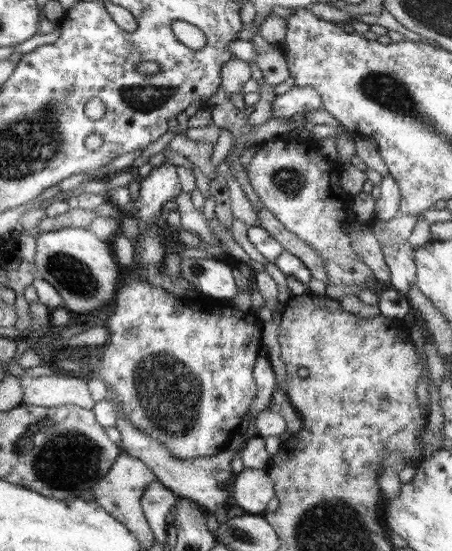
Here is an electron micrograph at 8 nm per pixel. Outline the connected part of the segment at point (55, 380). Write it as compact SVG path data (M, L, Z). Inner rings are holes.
M56 369L53 375L26 379L22 403L39 407L77 405L92 411L96 402L91 398L87 382L86 379Z

